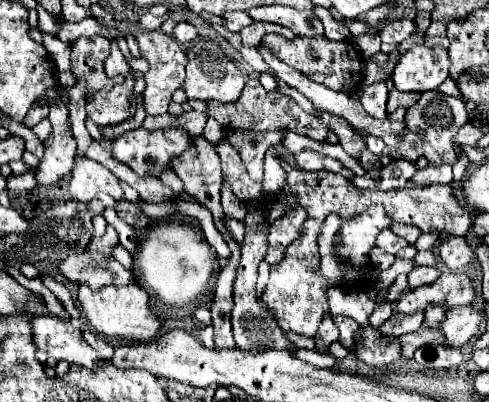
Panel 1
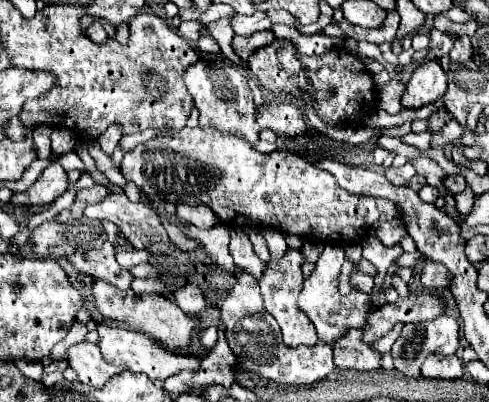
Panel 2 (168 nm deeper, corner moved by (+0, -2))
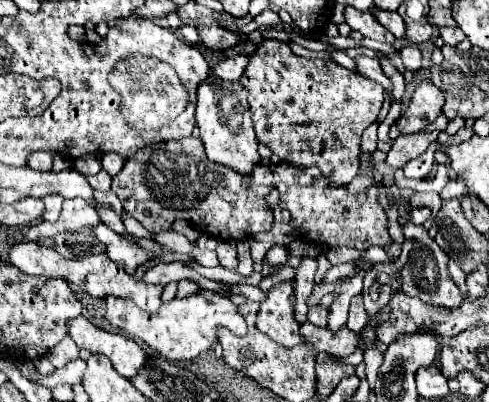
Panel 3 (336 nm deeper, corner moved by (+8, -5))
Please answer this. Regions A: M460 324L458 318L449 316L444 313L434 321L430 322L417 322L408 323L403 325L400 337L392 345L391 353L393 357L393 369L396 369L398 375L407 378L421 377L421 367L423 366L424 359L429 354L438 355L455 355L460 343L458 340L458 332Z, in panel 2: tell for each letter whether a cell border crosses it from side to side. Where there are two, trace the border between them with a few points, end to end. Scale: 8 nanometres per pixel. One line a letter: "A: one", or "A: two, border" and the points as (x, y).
A: one

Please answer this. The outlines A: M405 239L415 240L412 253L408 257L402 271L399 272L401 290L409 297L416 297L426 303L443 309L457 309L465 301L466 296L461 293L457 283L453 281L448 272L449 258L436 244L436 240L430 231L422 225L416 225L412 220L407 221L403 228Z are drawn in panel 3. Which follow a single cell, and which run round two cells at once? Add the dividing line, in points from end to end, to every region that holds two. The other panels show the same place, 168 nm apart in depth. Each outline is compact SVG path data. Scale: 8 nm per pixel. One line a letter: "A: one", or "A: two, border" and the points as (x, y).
A: one

